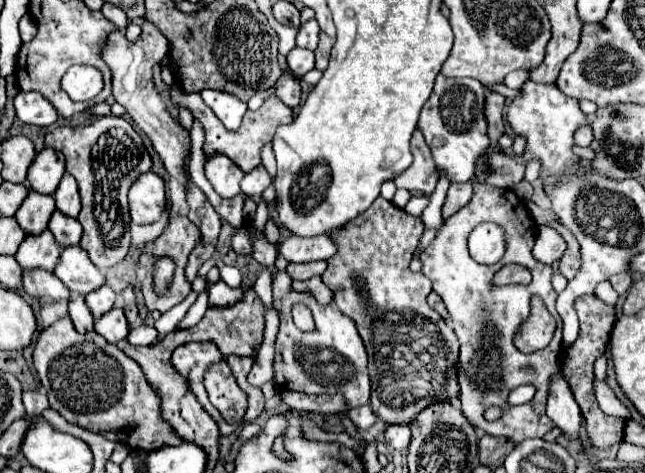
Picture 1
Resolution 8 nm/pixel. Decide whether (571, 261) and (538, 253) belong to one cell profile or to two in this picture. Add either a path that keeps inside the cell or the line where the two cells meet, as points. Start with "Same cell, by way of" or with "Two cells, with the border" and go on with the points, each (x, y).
Two cells, with the border (548, 226), (554, 229), (554, 232), (560, 233), (567, 244), (567, 250), (559, 261)

